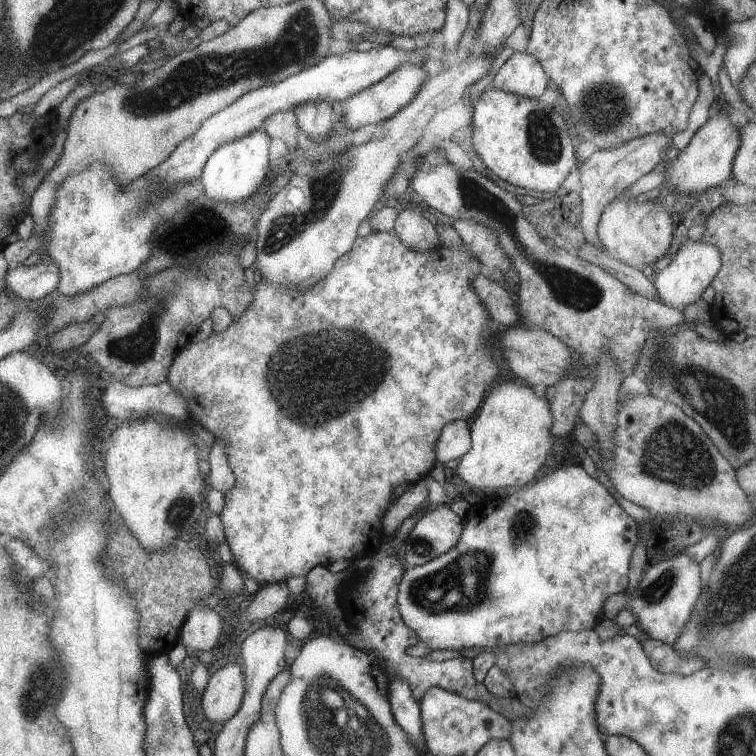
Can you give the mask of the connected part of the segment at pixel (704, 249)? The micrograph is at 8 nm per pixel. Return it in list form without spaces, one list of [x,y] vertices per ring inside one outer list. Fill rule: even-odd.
[[[688,237],[681,242],[677,252],[670,258],[671,262],[660,271],[657,271],[653,286],[657,290],[659,302],[682,312],[683,308],[695,304],[701,298],[703,290],[711,284],[711,280],[722,267],[722,253],[714,244],[707,244],[701,240],[690,240]]]

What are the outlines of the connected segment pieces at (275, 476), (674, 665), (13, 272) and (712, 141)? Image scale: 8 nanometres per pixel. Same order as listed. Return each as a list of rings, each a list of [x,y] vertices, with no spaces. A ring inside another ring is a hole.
[[[371,231],[365,238],[355,240],[354,246],[337,260],[334,267],[331,268],[330,274],[325,279],[319,280],[313,288],[305,288],[305,292],[303,290],[291,290],[291,288],[281,286],[281,284],[271,284],[265,278],[257,278],[255,287],[252,289],[251,304],[245,308],[245,312],[241,312],[239,316],[235,316],[231,320],[231,324],[223,332],[211,331],[209,336],[204,340],[195,343],[190,342],[174,355],[171,366],[168,368],[169,374],[166,376],[165,381],[175,390],[177,396],[183,396],[185,398],[185,404],[189,408],[189,417],[195,420],[195,422],[203,424],[203,428],[212,435],[212,440],[214,438],[221,440],[225,444],[225,448],[227,448],[227,456],[225,458],[227,458],[227,464],[232,469],[235,482],[227,492],[223,493],[225,504],[223,504],[223,510],[219,514],[219,520],[221,520],[224,540],[227,542],[229,552],[231,552],[231,558],[233,558],[232,562],[243,574],[247,574],[249,578],[253,578],[258,587],[267,586],[267,584],[277,584],[277,582],[281,582],[281,580],[285,581],[287,578],[291,578],[291,576],[304,577],[314,566],[327,567],[337,560],[354,561],[358,558],[369,557],[370,554],[375,554],[379,550],[379,518],[383,516],[385,508],[391,504],[391,498],[389,496],[391,496],[393,486],[399,486],[399,484],[405,483],[409,485],[409,482],[417,482],[433,466],[433,448],[435,448],[435,440],[437,440],[437,436],[439,436],[443,426],[448,422],[469,418],[481,405],[486,388],[493,386],[492,383],[497,378],[497,374],[499,374],[499,366],[493,360],[491,350],[489,350],[492,337],[498,337],[499,329],[493,324],[489,312],[485,310],[483,302],[475,296],[475,290],[471,286],[471,280],[479,274],[479,266],[479,260],[467,250],[467,246],[465,245],[457,246],[457,248],[447,248],[447,246],[439,244],[437,248],[431,248],[427,252],[415,252],[411,248],[405,248],[393,231]]]
[[[647,637],[642,644],[643,652],[646,652],[646,659],[654,665],[660,673],[673,673],[687,676],[693,672],[705,667],[703,658],[687,658],[679,656],[672,645],[663,644],[658,640]]]
[[[49,259],[39,260],[31,266],[17,265],[5,274],[5,287],[15,298],[33,301],[50,294],[57,286],[59,268]]]
[[[724,111],[711,116],[705,124],[697,128],[687,146],[679,150],[676,157],[667,160],[663,172],[663,184],[671,184],[683,192],[705,192],[709,188],[717,188],[721,182],[730,178],[734,156],[739,148],[739,127],[729,122],[729,116]]]

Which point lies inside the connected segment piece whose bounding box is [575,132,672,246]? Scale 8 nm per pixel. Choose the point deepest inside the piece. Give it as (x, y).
(603, 175)

